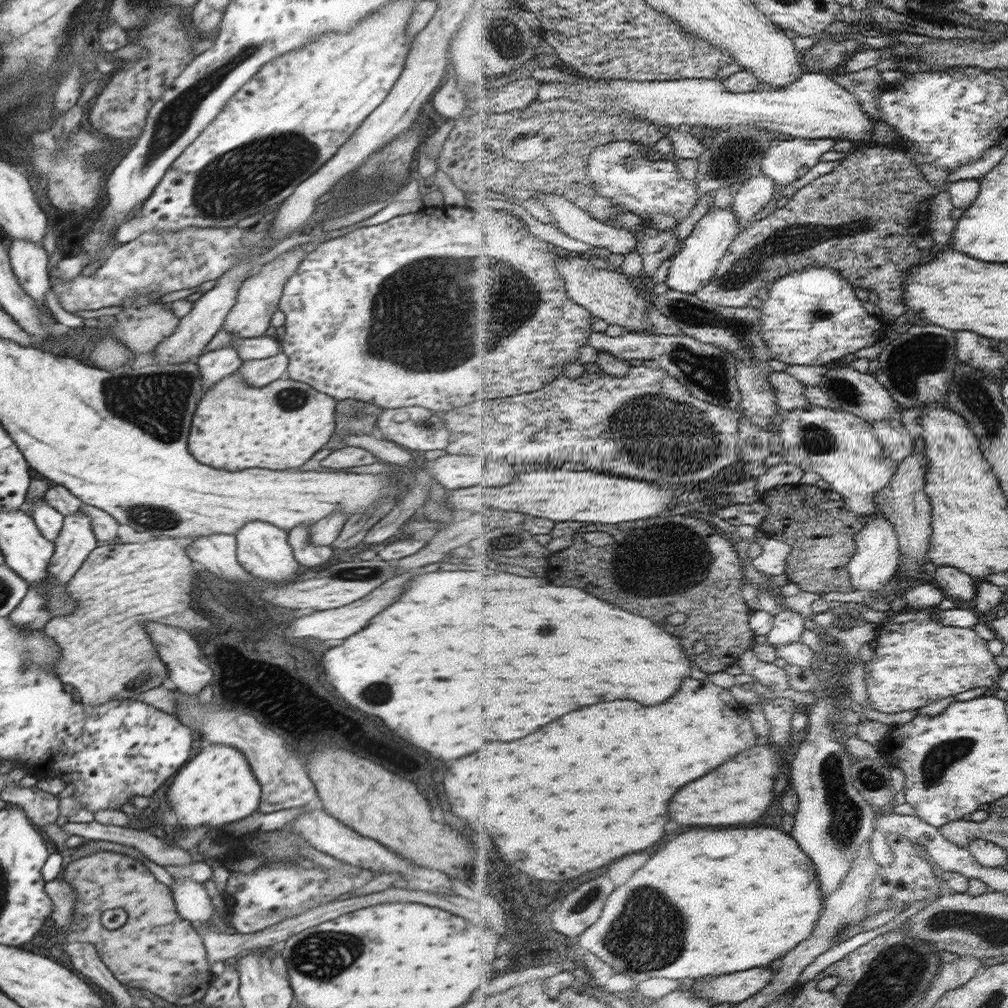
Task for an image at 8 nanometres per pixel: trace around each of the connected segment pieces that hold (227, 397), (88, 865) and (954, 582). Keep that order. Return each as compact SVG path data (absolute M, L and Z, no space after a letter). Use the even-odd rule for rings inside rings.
M235 371L218 381L207 390L196 408L192 430L188 436L188 452L202 464L224 468L224 470L244 470L244 468L268 468L286 470L306 464L316 452L331 439L336 425L337 400L312 389L304 382L281 377L263 388L248 386L243 376Z
M108 851L94 853L68 863L64 874L64 882L76 891L75 920L69 926L68 934L56 936L62 946L68 943L90 943L99 958L113 972L113 975L130 988L143 988L161 997L171 1004L176 1004L180 998L199 992L210 986L214 980L211 967L206 958L203 939L194 931L193 924L184 920L176 911L171 890L159 882L144 864L123 853ZM121 908L128 913L127 923L118 930L107 930L99 917L106 910Z
M937 566L934 576L946 597L952 600L964 600L964 602L975 597L977 581L959 568Z

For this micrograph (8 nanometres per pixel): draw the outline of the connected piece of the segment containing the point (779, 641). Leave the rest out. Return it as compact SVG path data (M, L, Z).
M783 610L775 615L775 625L772 632L768 634L772 645L792 644L802 640L802 634L806 632L807 618L801 612L794 610Z

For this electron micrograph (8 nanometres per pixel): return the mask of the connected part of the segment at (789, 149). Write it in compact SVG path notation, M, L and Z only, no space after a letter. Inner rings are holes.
M792 138L770 145L763 162L763 172L778 184L786 186L804 178L822 156L834 148L839 138Z

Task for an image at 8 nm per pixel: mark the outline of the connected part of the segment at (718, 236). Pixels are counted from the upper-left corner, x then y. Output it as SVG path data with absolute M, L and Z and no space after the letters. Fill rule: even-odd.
M712 208L697 223L691 235L684 241L670 267L668 283L672 289L697 294L716 276L719 266L740 234L737 212L734 208Z

